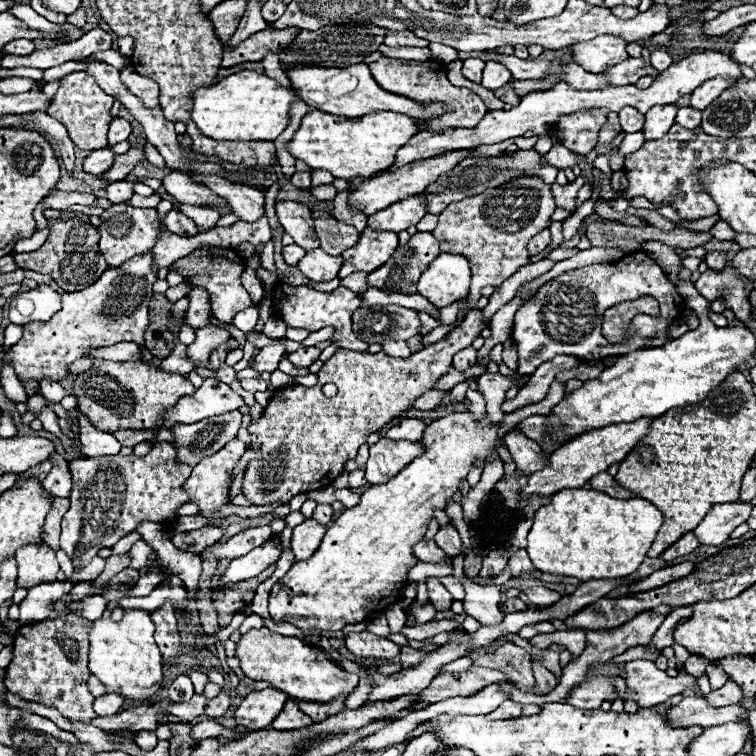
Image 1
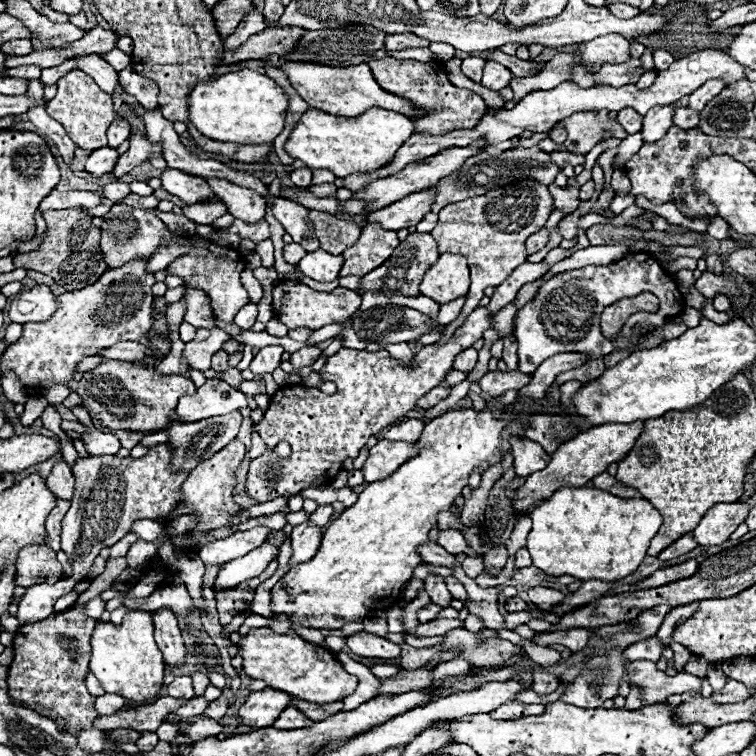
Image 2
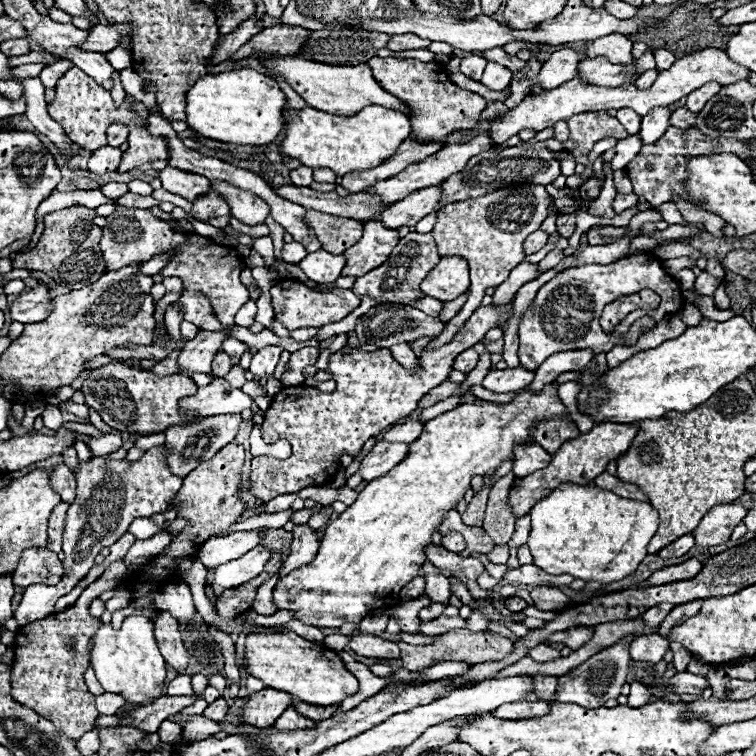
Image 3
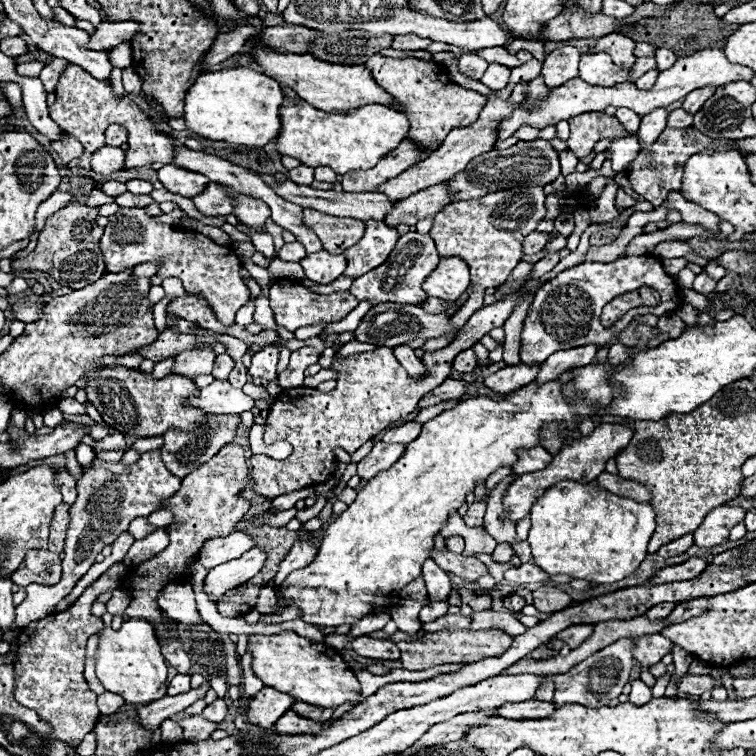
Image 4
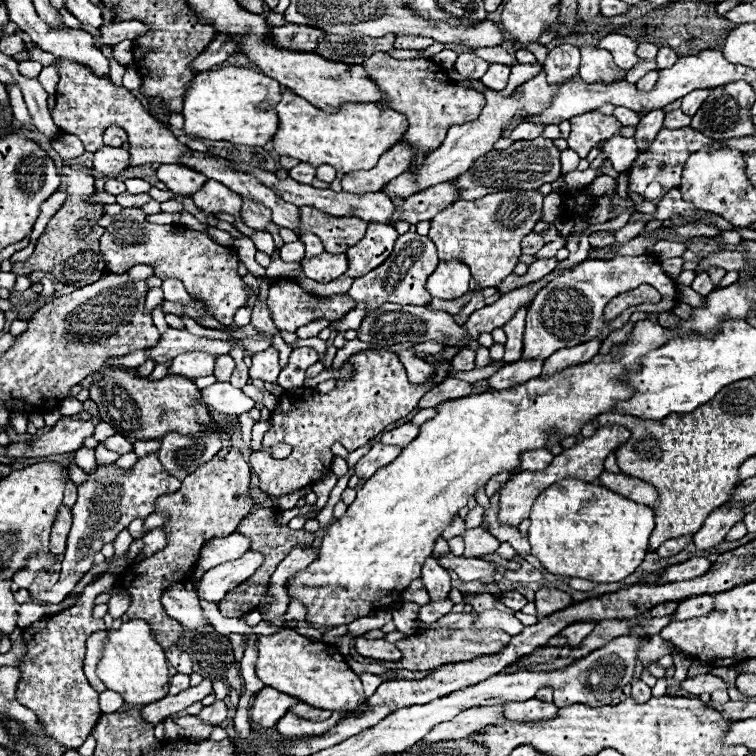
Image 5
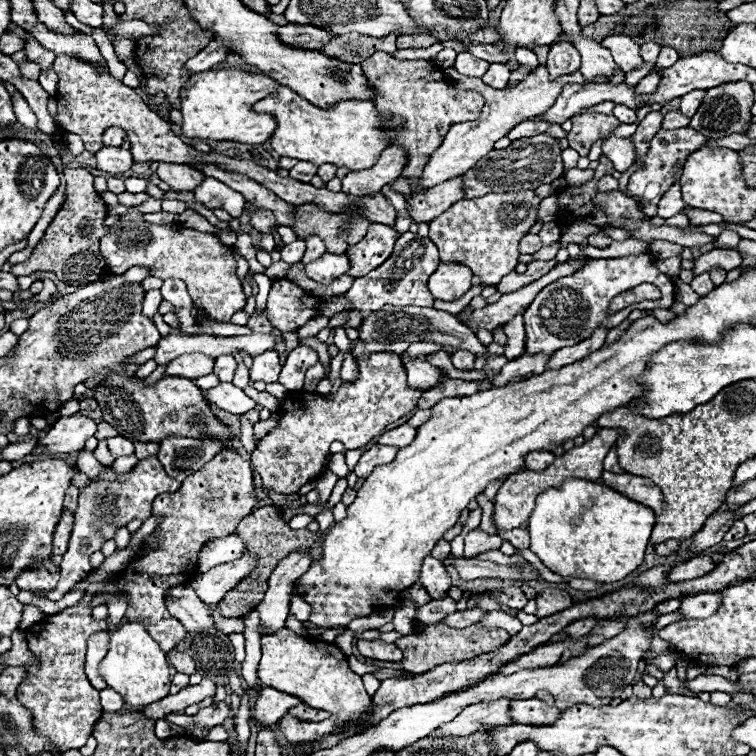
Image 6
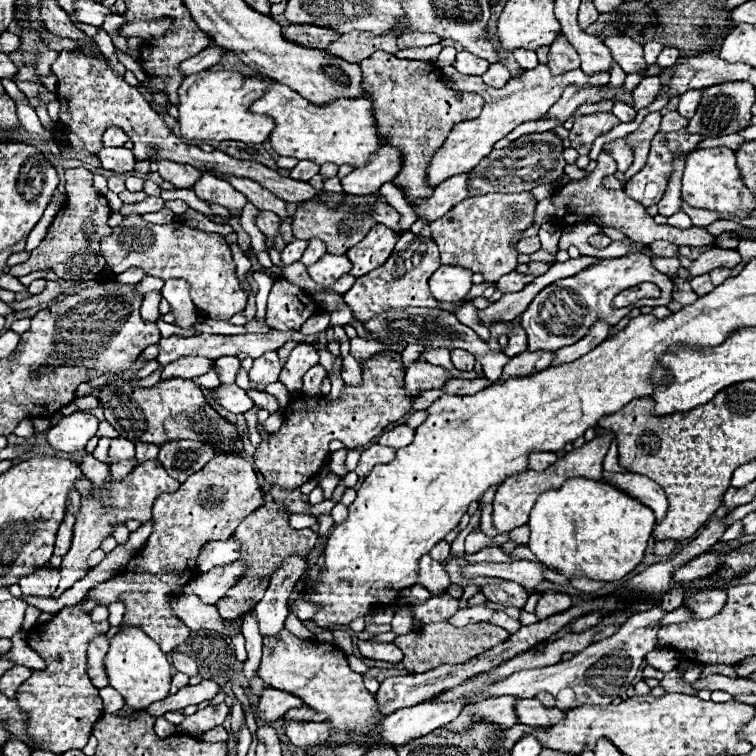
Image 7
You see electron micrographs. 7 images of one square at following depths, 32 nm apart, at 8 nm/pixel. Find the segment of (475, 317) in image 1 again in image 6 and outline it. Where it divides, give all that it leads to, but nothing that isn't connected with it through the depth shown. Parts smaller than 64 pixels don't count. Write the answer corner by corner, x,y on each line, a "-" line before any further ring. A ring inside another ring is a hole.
584,258
584,260
578,260
578,262
572,262
572,264
558,264
552,268
552,272
544,274
542,278
530,282
528,286
520,288
520,290
514,290
510,294
502,294
502,298
494,304
488,304
486,308
480,308
480,310
474,310
472,316
470,316
470,322
468,322
468,328
476,334
478,328
484,328
484,330
494,330
496,326
504,326
506,322
510,322
520,310
524,310
532,298
536,298
536,294
548,286
548,282
554,282
556,278
562,278
566,274
572,274
574,270
578,270
584,262
588,262
590,258
-
372,352
368,356
356,356
356,366
358,366
358,378
356,382
342,382
338,392
332,394
312,394
306,390
292,390
286,392
284,402
278,406
276,410
276,420
278,426
274,430
270,430
258,444
258,448
252,452
250,462
256,474
260,474
262,478
262,488
270,490
270,492
278,492
278,494
292,494
298,492
304,484
318,480
330,464
330,444
332,442
342,442
346,446
346,450
356,450
366,446
374,436
382,434
382,430
400,420
402,416
406,416
418,402
418,398
422,396
424,390
414,390
408,386
406,382
406,370
400,362
400,356
394,352
-
286,446
288,454
284,458
276,456
276,448

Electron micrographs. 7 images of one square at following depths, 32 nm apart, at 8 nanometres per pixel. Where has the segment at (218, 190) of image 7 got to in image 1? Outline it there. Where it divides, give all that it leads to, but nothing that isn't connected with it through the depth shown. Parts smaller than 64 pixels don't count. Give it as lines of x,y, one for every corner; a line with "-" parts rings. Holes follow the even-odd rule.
182,204
180,210
190,220
194,220
200,230
212,230
216,226
218,218
220,218
220,210
216,210
216,208
202,208
202,206
186,206
186,204

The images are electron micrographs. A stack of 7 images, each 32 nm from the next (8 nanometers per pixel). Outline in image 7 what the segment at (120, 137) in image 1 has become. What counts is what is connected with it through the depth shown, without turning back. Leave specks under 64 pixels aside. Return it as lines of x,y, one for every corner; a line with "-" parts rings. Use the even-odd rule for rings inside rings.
108,128
102,136
104,146
124,146
124,142
128,142
126,134
120,128

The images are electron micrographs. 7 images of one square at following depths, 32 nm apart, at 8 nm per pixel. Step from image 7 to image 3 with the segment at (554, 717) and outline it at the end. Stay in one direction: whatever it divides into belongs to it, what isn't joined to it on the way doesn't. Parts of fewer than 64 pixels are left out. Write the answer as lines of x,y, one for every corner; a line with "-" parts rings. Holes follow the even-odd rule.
508,702
492,712
496,718
534,718
548,714
548,702

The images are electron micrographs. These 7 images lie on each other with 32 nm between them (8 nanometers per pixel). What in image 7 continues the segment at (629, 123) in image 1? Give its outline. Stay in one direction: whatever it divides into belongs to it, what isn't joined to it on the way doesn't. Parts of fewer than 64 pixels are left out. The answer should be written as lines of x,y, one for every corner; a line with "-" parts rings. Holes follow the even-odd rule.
616,102
614,108
612,108
612,114
616,118
620,118
620,122
632,122
636,118
636,110
628,104
622,104
622,102

